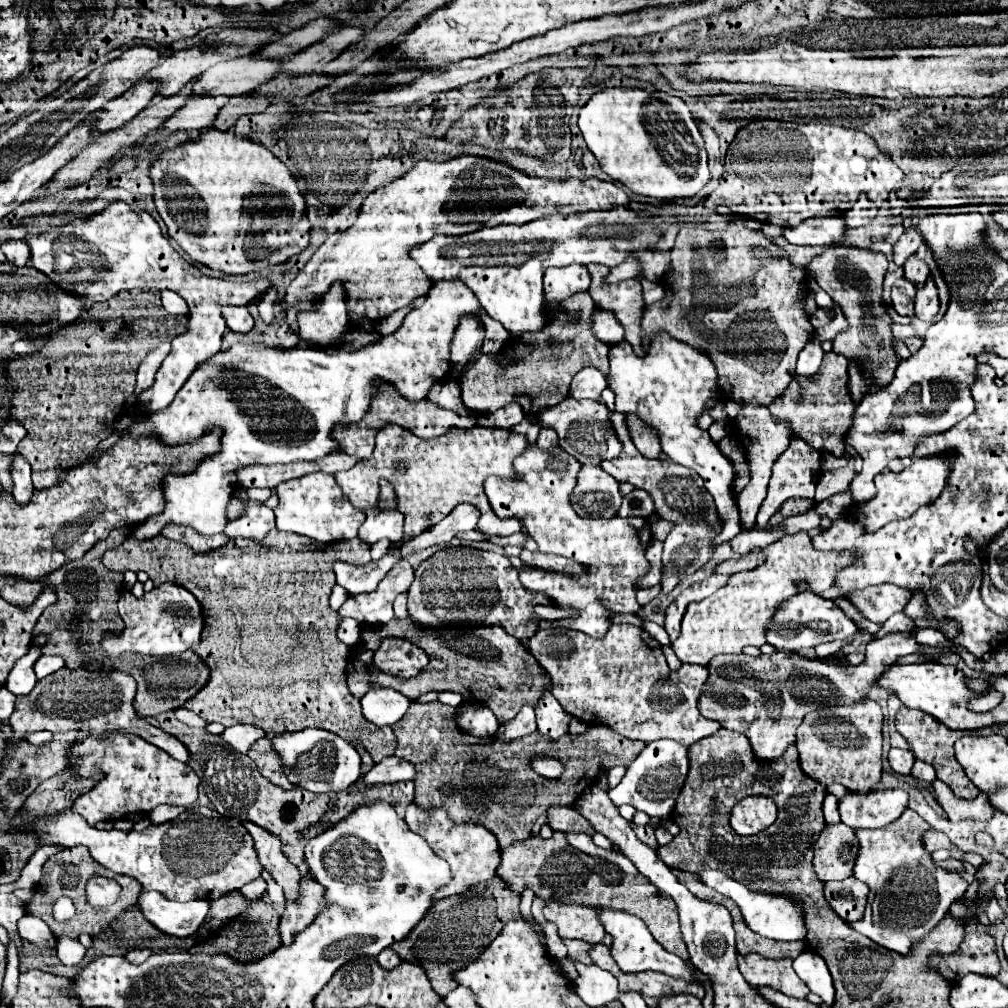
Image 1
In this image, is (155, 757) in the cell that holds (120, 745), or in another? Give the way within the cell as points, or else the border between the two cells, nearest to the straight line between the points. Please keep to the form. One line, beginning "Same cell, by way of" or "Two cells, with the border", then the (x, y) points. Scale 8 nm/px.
Same cell, by way of (137, 751)

